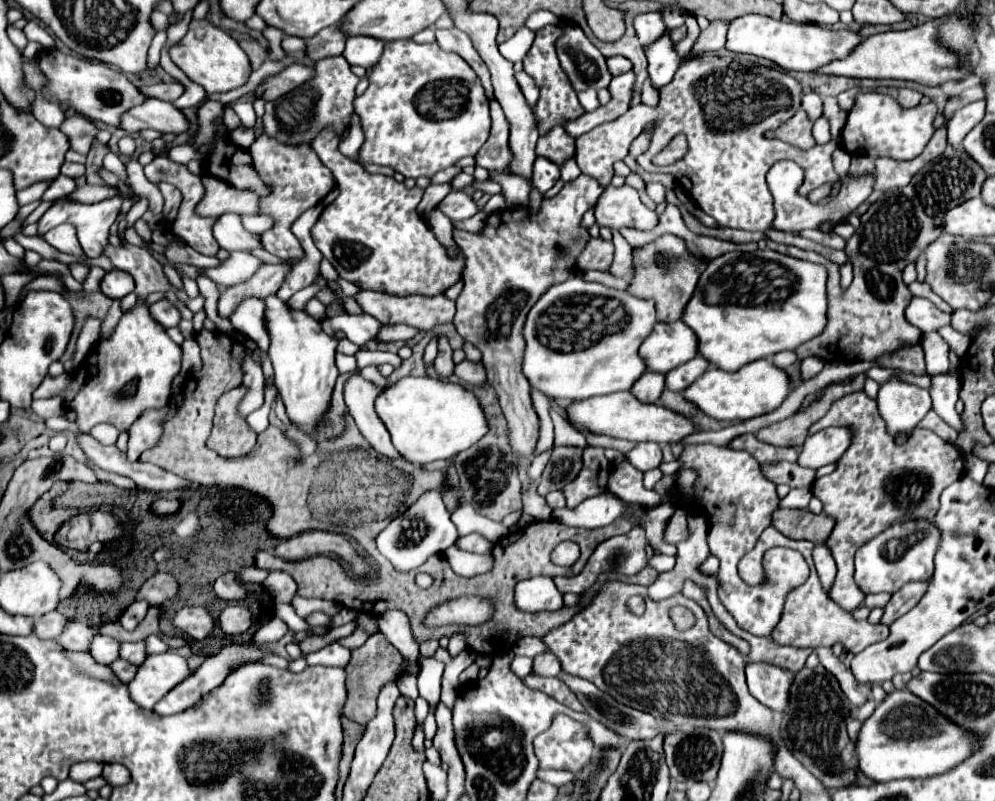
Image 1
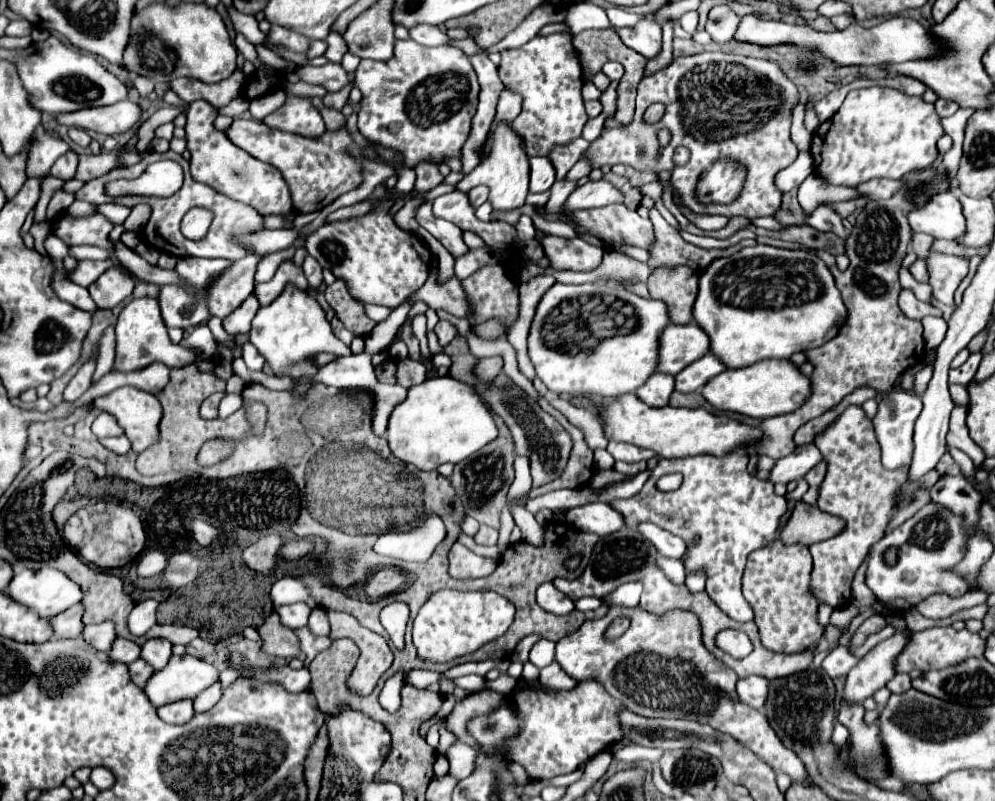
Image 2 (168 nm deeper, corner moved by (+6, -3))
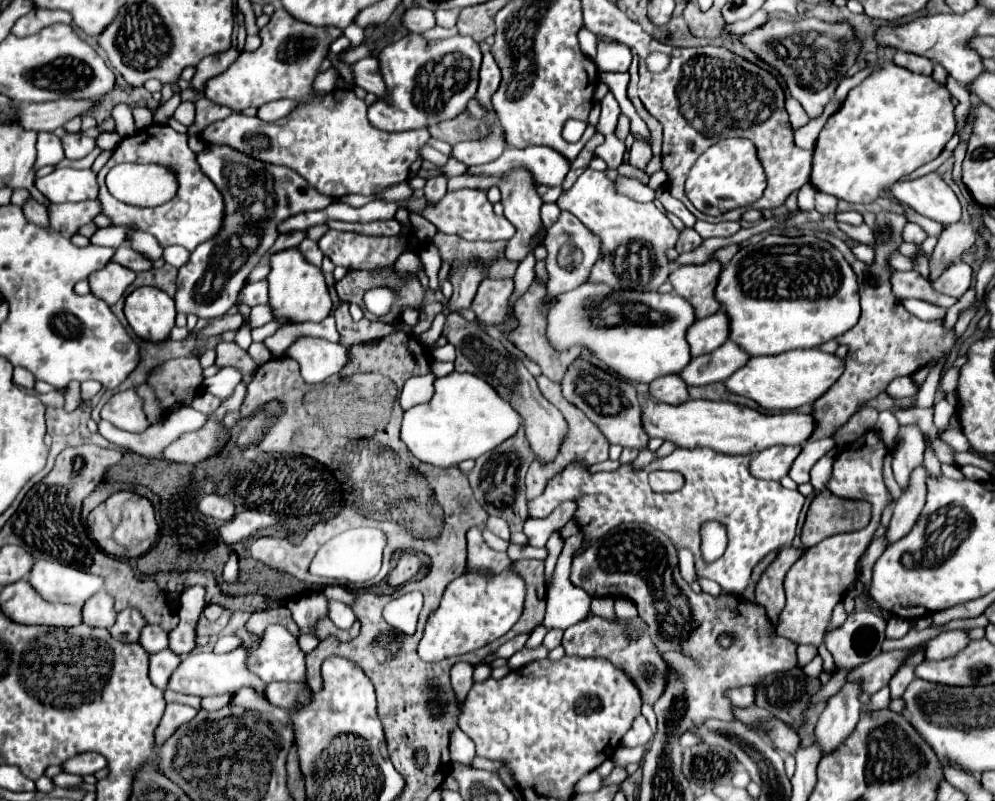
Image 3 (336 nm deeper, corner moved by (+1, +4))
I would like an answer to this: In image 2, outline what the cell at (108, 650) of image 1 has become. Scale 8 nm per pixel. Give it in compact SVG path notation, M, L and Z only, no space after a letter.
M115 639L115 645L111 645L111 651L107 655L111 657L111 661L131 663L131 661L139 659L139 645L135 645L133 641L127 641L127 639Z

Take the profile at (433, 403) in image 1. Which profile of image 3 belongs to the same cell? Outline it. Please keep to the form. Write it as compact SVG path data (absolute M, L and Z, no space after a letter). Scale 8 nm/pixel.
M454 370L452 374L438 378L434 388L434 398L410 408L402 422L402 442L420 462L440 468L458 466L464 460L492 452L522 426L522 418L512 404L500 398L500 394L476 374Z

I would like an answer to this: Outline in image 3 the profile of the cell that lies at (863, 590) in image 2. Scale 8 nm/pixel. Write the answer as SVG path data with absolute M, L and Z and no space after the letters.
M926 436L926 452L924 452L924 468L928 472L928 476L938 476L940 474L940 460L936 458L936 454L932 452L932 446L928 442L928 436Z

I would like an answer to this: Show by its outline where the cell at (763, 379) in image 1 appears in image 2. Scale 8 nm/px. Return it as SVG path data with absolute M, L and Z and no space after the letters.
M767 359L743 369L727 369L707 381L707 385L703 385L701 389L701 395L711 403L713 409L741 413L755 419L791 413L805 403L809 393L809 377L801 375L797 365L793 365L789 359Z

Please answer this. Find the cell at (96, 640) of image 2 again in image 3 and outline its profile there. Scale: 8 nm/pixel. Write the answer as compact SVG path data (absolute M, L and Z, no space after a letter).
M122 610L116 618L116 624L110 628L112 636L122 642L138 642L140 640L140 630L146 626L144 616L140 610Z

